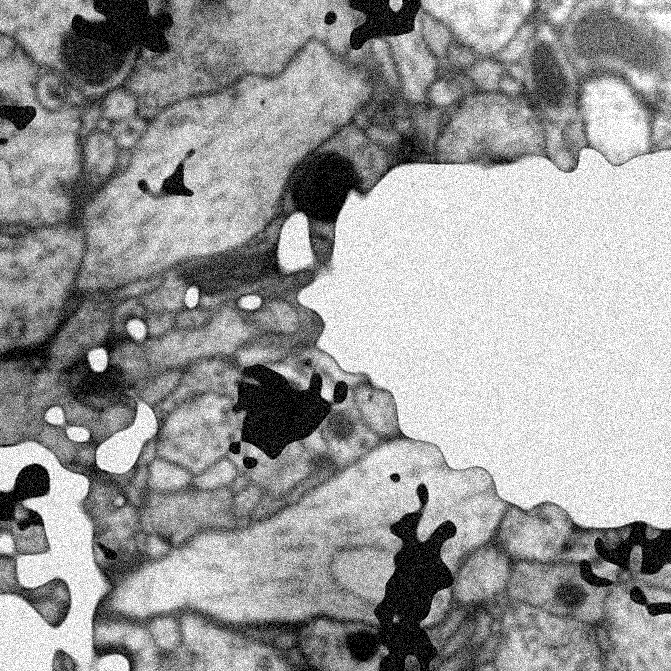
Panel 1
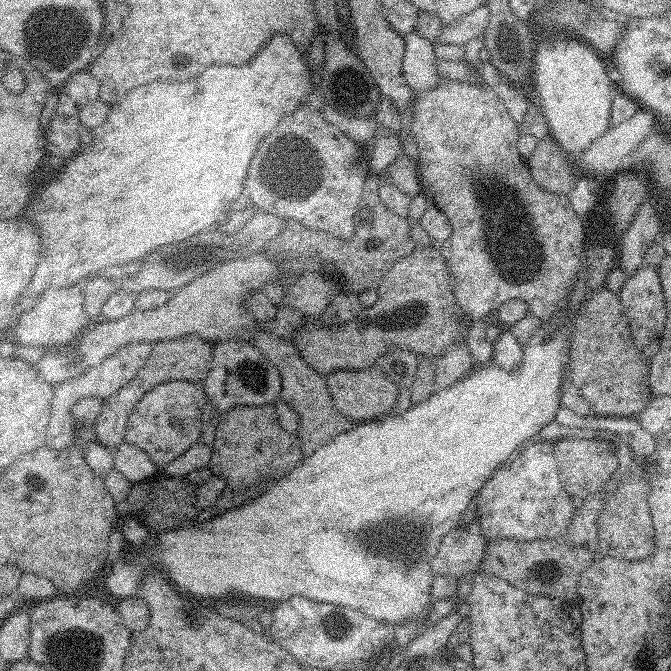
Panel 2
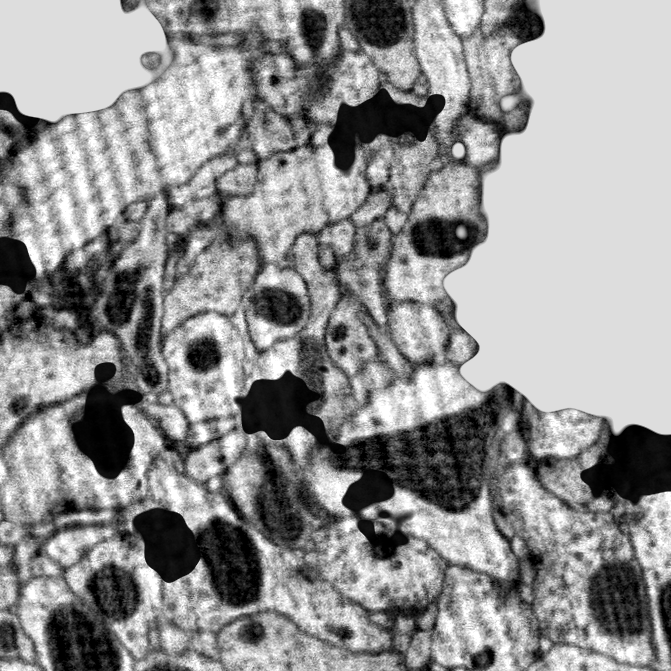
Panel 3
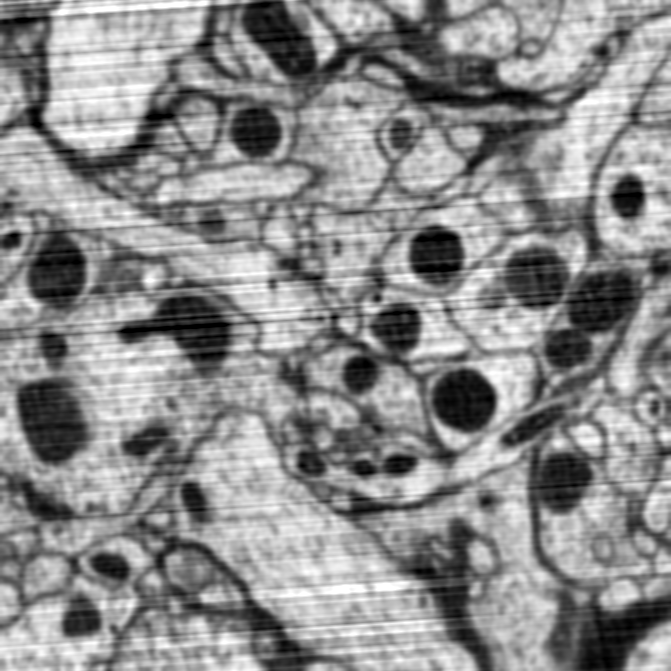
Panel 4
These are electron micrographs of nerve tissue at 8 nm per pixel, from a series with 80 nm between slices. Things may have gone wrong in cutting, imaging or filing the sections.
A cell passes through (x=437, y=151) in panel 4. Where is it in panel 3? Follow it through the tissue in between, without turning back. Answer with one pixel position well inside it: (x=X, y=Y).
(x=418, y=330)

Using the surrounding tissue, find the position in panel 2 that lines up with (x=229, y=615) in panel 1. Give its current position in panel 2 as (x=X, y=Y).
(x=200, y=596)

